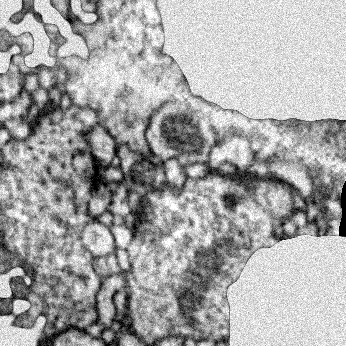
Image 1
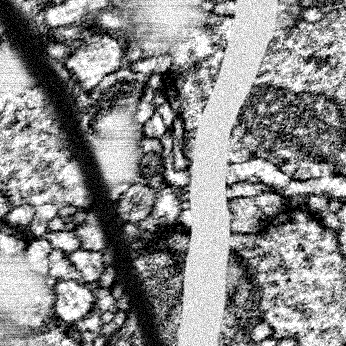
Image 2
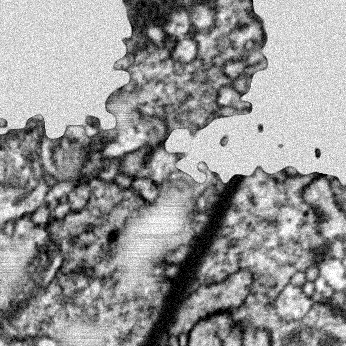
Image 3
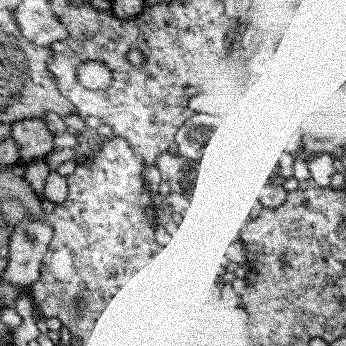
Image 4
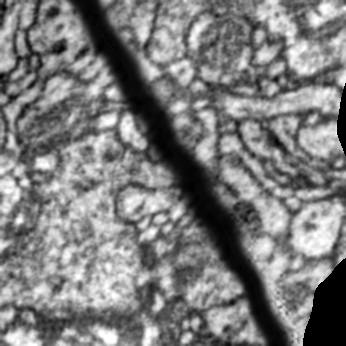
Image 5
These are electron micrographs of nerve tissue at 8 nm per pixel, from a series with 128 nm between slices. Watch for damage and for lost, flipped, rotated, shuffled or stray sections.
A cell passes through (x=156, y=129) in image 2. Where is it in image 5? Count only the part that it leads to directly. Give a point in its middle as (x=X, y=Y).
(x=139, y=142)

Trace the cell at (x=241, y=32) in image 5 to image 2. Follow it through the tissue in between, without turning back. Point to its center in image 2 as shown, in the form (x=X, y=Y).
(x=90, y=264)

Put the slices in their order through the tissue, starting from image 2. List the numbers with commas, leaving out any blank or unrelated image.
2, 1, 4, 3, 5

